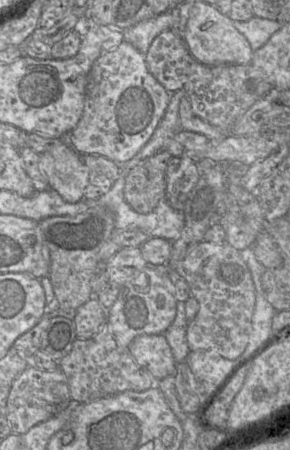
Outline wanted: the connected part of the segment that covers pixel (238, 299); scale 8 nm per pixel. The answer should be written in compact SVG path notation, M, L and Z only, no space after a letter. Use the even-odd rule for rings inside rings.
M202 241L174 271L188 283L191 296L199 303L199 310L187 328L190 351L214 351L228 360L240 357L250 339L255 309L255 287L243 253L226 242Z

